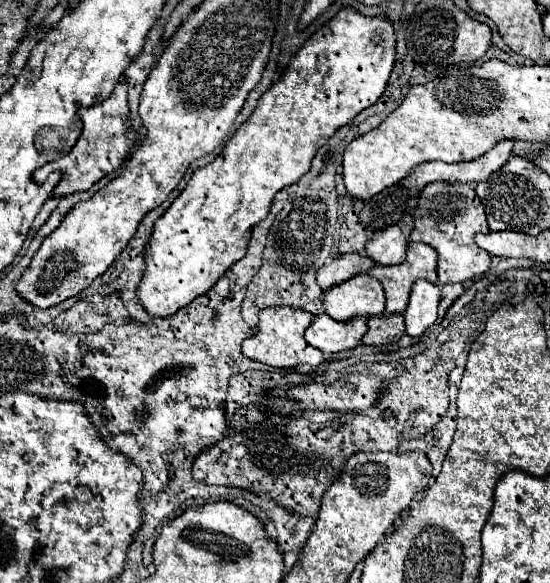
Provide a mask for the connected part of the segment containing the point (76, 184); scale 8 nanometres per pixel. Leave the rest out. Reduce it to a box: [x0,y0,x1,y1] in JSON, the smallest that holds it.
[33,81,139,197]

